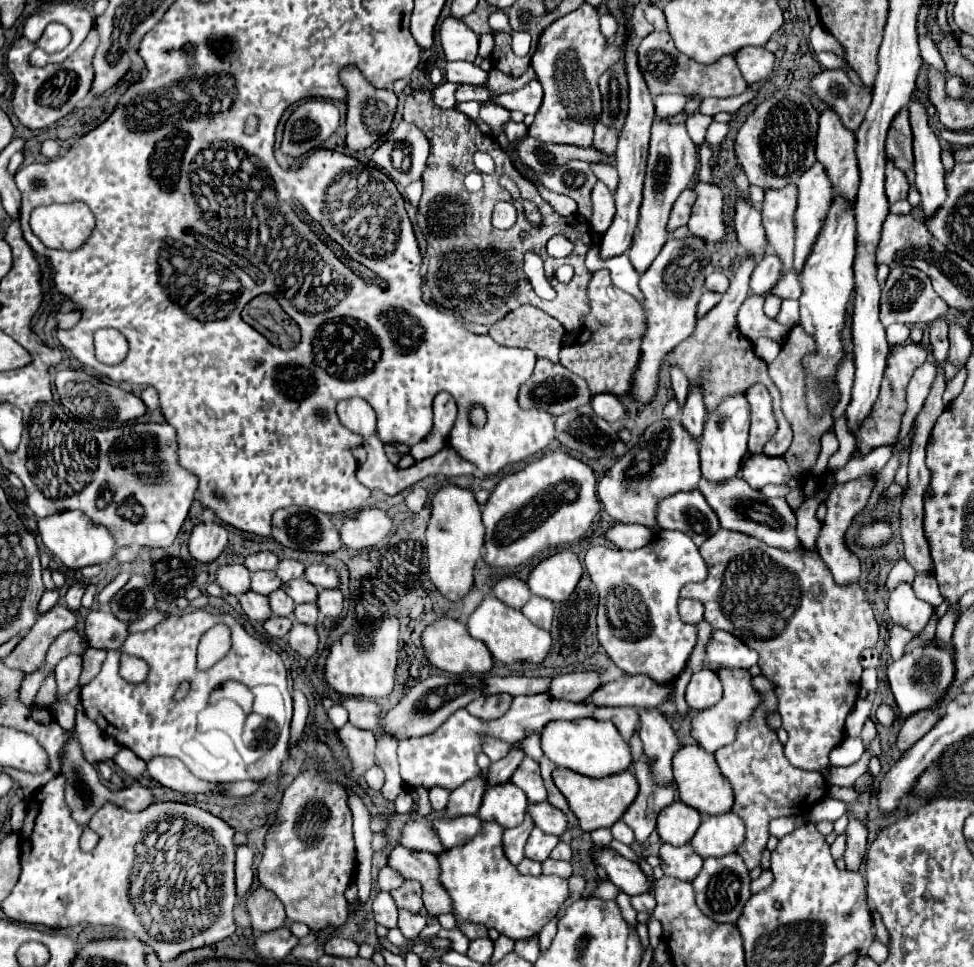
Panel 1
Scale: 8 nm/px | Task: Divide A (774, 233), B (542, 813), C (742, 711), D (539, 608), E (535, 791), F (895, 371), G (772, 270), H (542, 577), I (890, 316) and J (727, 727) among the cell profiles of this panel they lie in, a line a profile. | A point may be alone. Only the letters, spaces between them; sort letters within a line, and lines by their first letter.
A
B
C J
D
E
F
G
H
I

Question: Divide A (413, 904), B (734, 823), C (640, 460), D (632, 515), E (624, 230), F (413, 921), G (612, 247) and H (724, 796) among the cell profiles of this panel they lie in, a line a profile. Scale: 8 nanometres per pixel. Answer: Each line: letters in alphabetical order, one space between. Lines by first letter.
A
B
C D
E G
F
H

